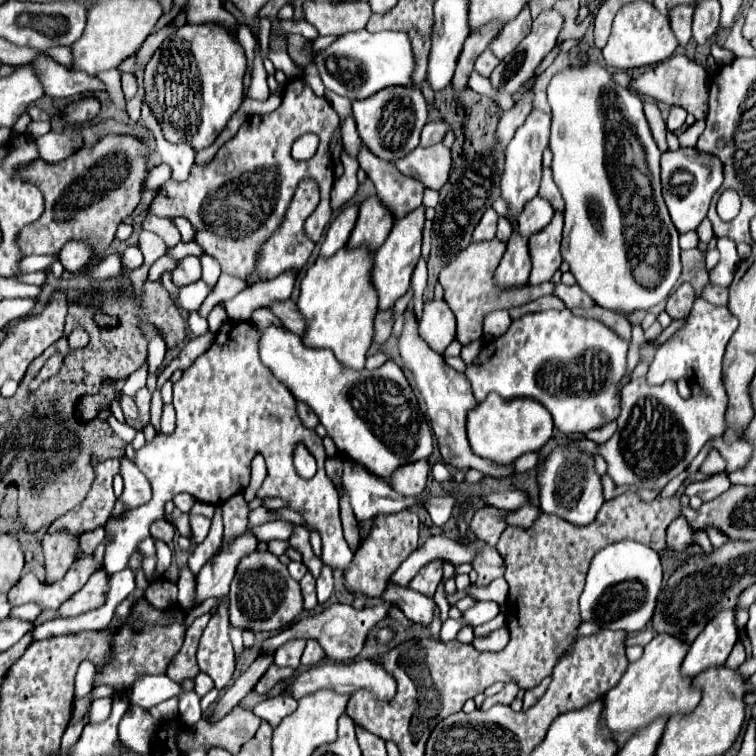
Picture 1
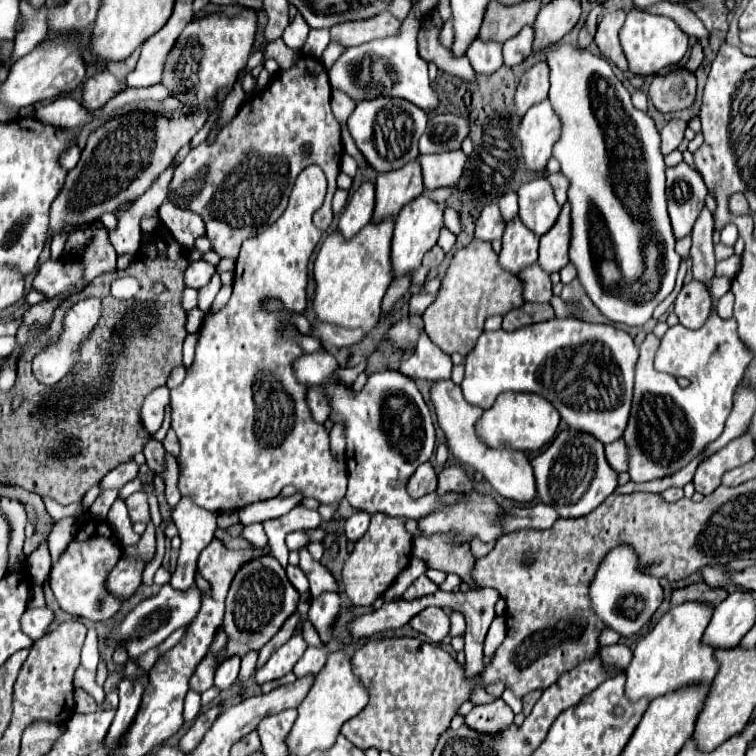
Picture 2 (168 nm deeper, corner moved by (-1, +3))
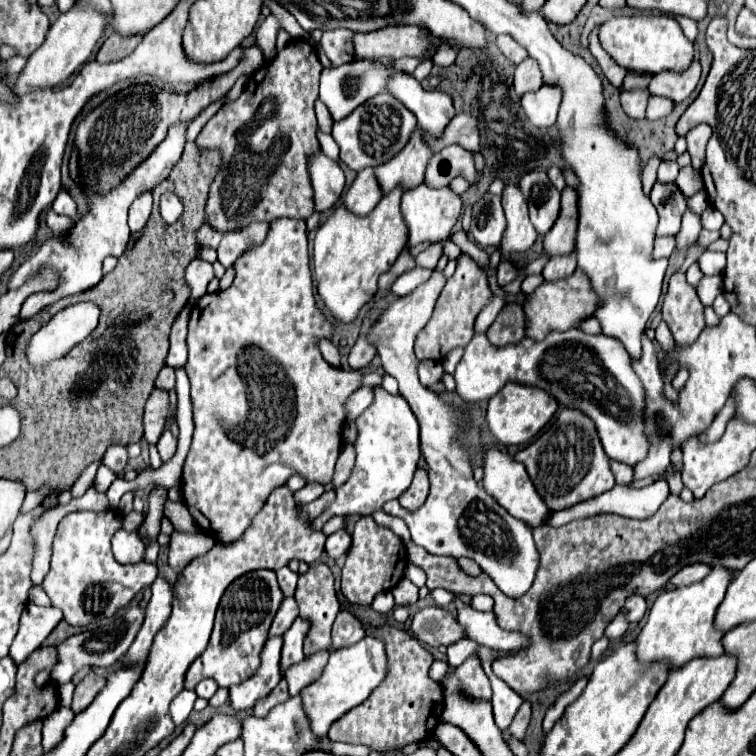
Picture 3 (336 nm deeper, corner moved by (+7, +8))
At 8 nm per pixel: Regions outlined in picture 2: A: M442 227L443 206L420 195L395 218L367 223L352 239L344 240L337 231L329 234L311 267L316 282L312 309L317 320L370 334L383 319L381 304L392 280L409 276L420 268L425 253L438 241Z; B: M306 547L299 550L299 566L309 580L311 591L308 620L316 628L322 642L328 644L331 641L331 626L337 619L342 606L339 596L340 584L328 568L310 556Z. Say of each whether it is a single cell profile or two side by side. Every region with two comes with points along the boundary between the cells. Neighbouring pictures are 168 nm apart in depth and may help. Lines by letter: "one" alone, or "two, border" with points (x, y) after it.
A: two, border (395, 218), (392, 222), (392, 235), (388, 254), (393, 279)
B: two, border (338, 592), (330, 590), (321, 591), (311, 598)

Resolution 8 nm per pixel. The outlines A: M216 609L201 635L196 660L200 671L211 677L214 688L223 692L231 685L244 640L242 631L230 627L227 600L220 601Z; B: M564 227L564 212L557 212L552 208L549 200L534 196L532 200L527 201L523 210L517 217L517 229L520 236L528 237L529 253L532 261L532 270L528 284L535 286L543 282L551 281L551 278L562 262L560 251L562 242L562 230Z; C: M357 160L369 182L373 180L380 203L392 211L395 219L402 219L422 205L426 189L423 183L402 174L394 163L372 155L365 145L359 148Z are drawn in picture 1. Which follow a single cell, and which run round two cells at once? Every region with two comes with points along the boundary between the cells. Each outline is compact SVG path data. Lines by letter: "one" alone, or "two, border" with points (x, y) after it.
A: two, border (230, 627), (229, 639), (235, 661)
B: two, border (555, 211), (550, 221), (541, 230), (532, 233), (528, 237)
C: one

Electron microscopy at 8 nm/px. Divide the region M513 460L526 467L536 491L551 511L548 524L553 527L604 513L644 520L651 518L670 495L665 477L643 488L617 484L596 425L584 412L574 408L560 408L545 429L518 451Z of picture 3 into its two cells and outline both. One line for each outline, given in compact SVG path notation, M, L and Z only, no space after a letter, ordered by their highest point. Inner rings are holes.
M560 408L545 429L515 454L513 460L524 464L536 491L551 512L604 495L617 485L609 456L605 456L596 425L581 410Z
M658 478L653 484L643 488L617 484L611 491L604 492L604 495L586 500L584 503L576 504L575 507L567 508L563 511L551 512L551 519L549 519L548 524L553 527L560 527L576 519L592 518L597 514L604 513L616 514L617 516L624 516L624 518L634 520L651 518L658 511L664 500L668 498L668 495L670 495L669 485L664 478Z

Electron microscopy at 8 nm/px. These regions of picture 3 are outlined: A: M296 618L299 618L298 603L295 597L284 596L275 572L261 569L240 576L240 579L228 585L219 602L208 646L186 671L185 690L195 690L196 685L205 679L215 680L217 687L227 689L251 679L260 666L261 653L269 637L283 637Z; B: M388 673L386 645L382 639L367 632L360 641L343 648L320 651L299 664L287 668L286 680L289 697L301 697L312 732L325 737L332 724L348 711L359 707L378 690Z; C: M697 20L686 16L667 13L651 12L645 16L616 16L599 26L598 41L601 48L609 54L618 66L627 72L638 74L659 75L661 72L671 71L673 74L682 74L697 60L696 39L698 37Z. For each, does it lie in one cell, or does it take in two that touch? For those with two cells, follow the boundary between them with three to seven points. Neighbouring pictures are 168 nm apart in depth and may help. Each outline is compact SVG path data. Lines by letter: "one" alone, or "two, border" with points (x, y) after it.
A: two, border (284, 596), (271, 621), (268, 631), (269, 636)
B: two, border (331, 650), (322, 672), (298, 694), (299, 696)
C: two, border (669, 16), (679, 25), (681, 32), (694, 43)

